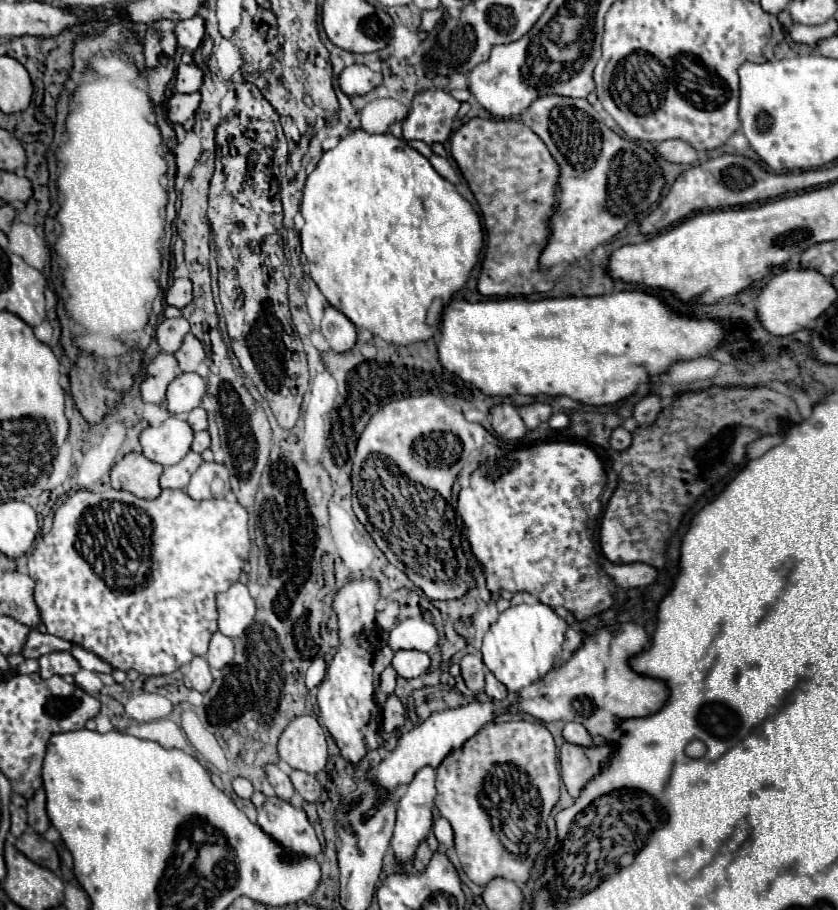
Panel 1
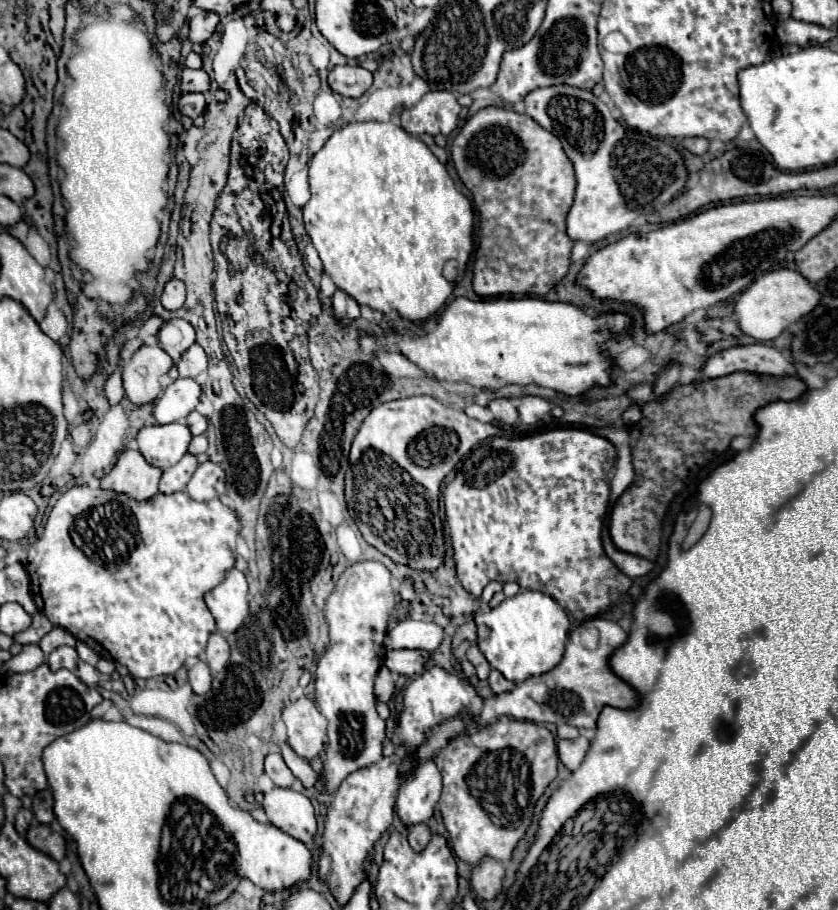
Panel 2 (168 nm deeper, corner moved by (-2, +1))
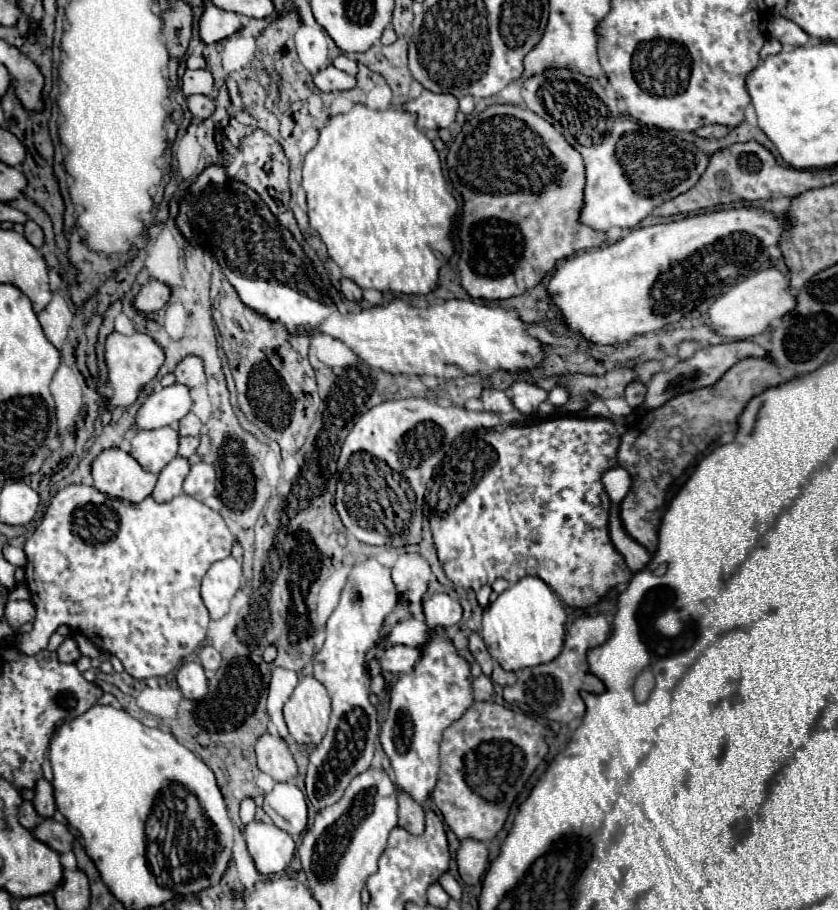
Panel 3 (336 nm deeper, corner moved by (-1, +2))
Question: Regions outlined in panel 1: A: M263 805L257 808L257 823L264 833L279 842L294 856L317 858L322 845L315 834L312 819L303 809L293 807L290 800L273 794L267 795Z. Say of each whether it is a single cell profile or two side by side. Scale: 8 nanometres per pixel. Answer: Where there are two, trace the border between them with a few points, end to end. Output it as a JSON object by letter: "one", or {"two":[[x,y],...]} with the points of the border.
{"A":"one"}

